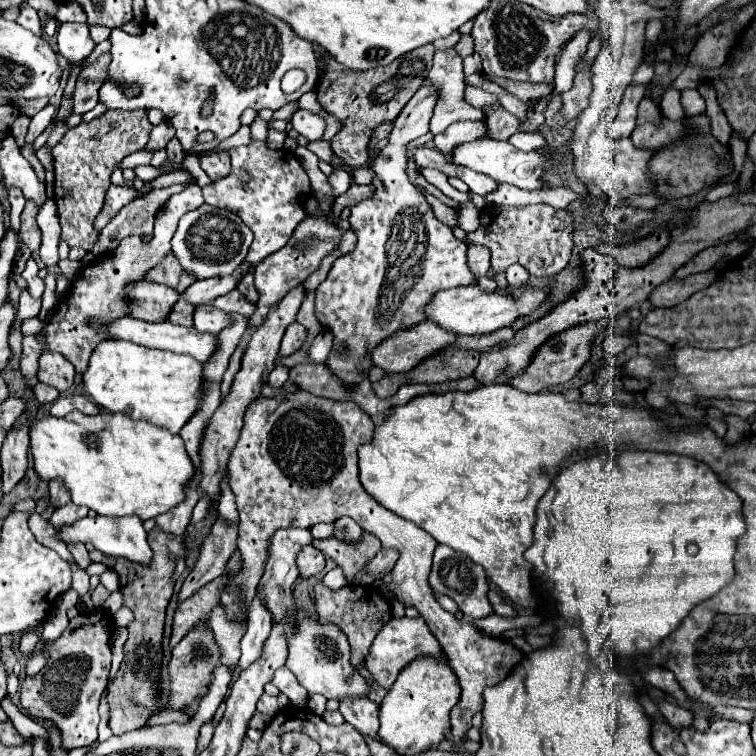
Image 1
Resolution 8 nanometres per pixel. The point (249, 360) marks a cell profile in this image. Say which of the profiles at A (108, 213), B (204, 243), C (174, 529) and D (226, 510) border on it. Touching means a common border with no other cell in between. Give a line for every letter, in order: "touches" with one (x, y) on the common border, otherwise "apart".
A: apart
B: apart
C: touches (199, 482)
D: touches (219, 486)

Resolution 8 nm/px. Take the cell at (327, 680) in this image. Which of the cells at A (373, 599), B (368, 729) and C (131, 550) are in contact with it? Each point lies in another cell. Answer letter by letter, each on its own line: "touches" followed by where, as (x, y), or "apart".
A: touches (344, 638)
B: touches (353, 698)
C: apart

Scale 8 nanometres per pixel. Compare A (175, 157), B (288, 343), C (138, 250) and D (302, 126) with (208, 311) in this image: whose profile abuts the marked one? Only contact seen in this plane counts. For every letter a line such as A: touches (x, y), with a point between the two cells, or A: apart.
A: apart
B: apart
C: apart
D: apart

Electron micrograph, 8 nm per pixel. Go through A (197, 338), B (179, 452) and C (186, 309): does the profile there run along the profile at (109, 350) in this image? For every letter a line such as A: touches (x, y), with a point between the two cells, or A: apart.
A: touches (159, 348)
B: touches (141, 418)
C: apart

